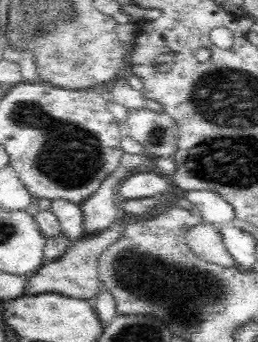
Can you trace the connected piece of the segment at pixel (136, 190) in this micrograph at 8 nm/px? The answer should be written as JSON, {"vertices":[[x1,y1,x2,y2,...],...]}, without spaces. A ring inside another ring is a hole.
{"vertices":[[138,172,118,186,119,199,159,197,168,189,169,178,154,172]]}

